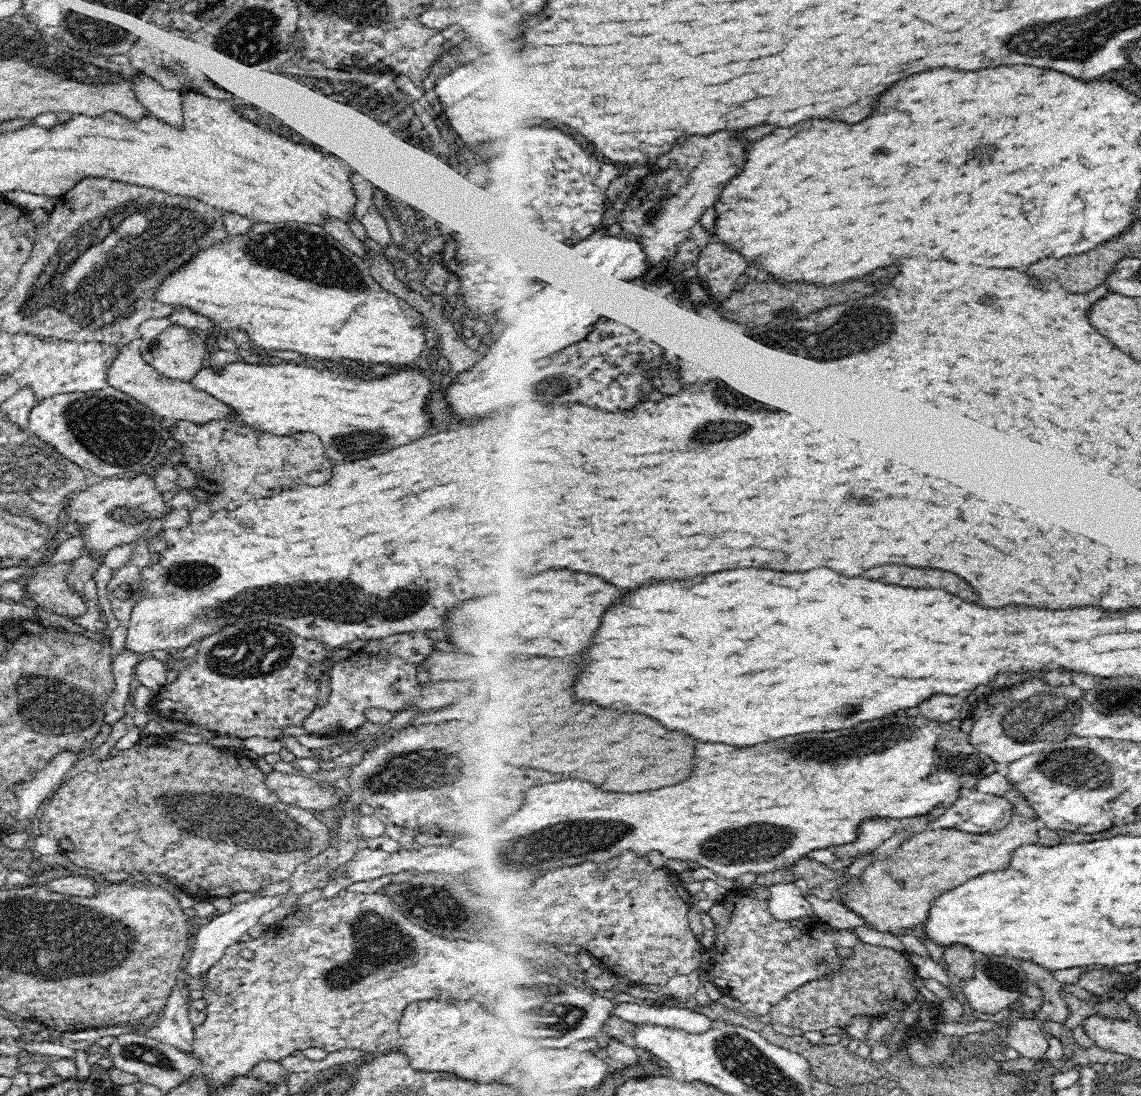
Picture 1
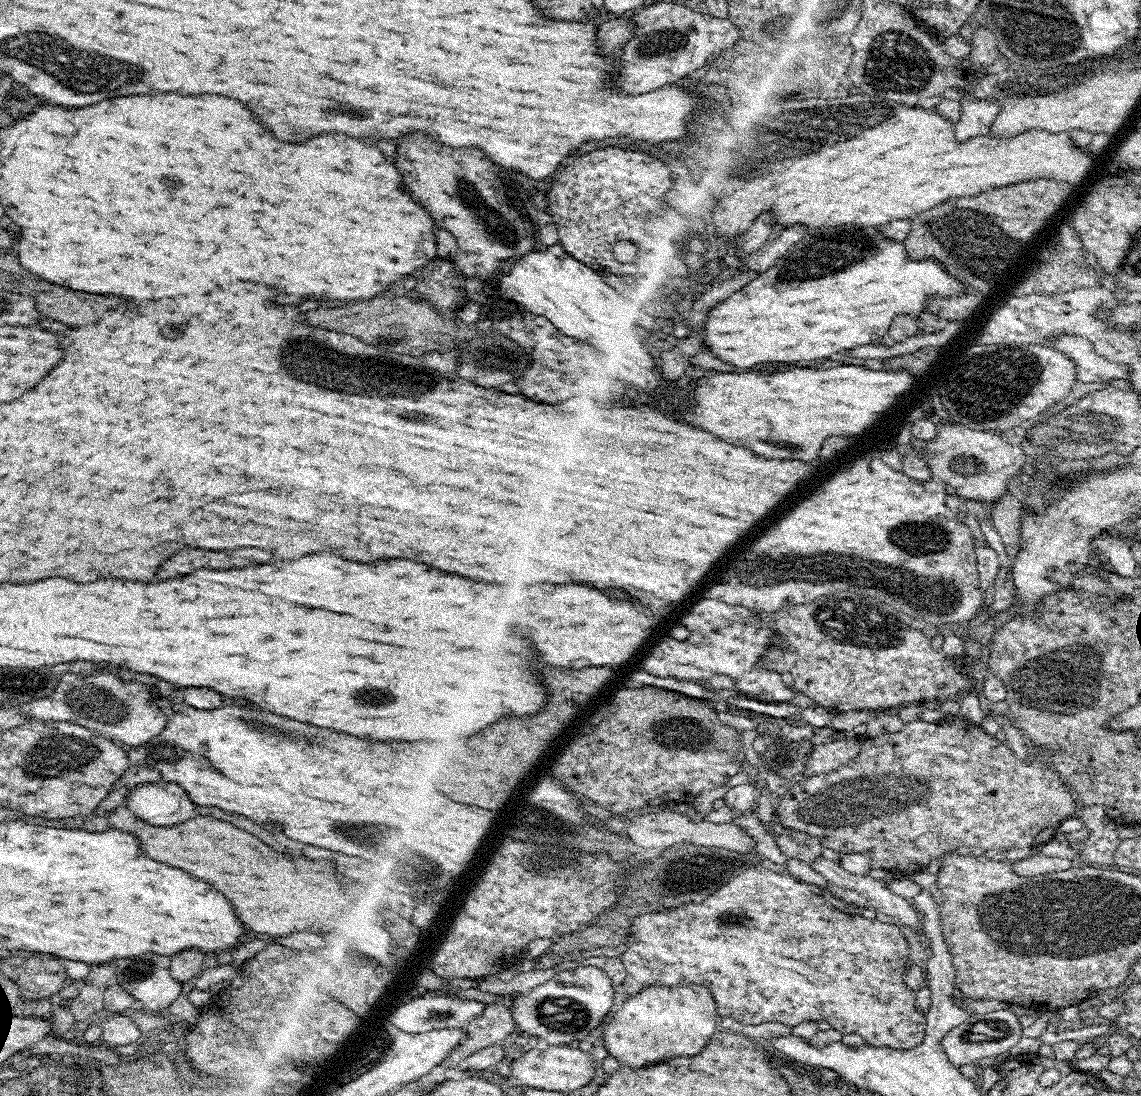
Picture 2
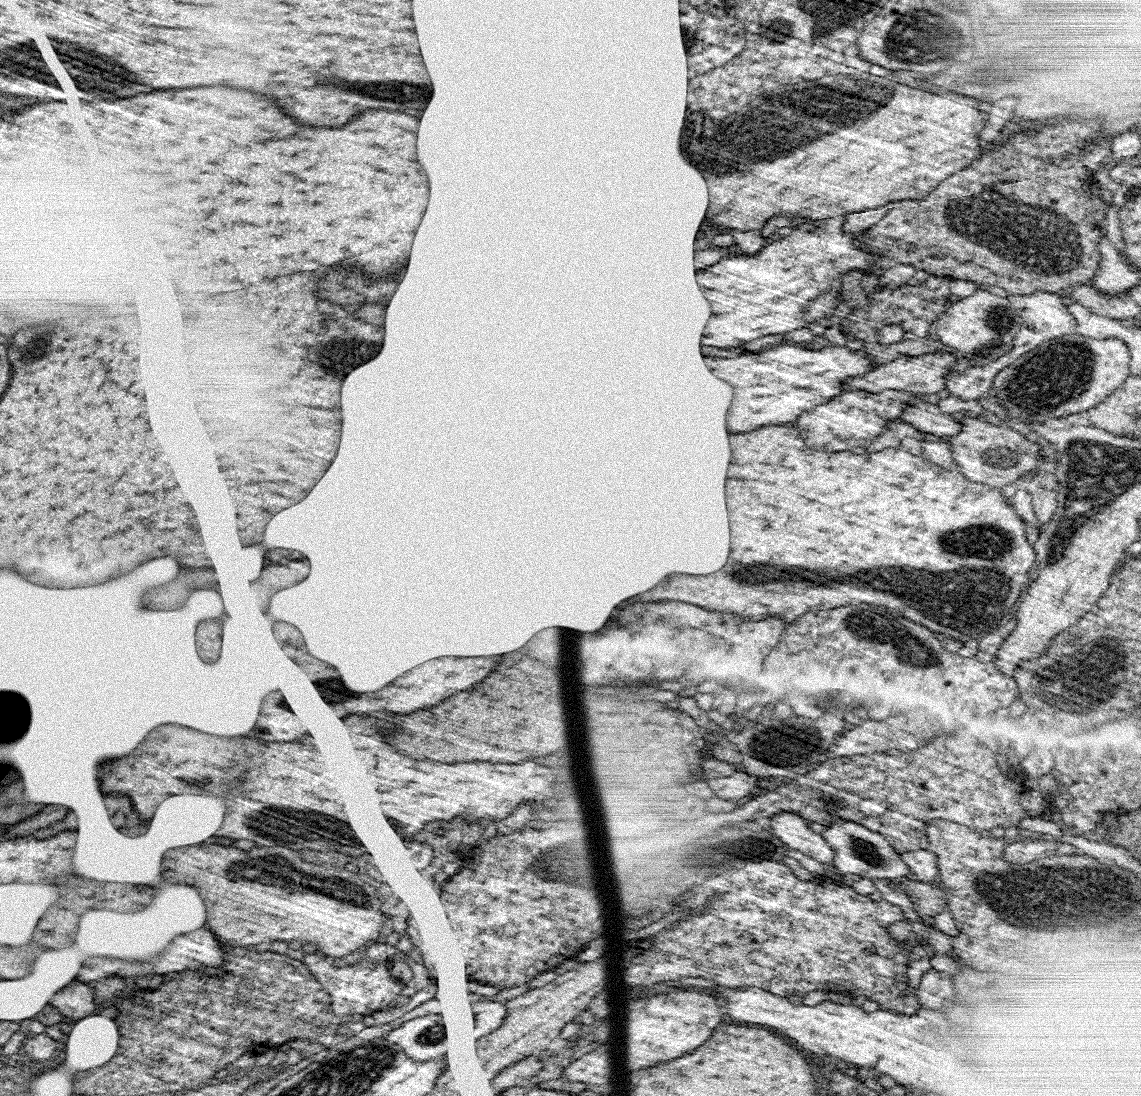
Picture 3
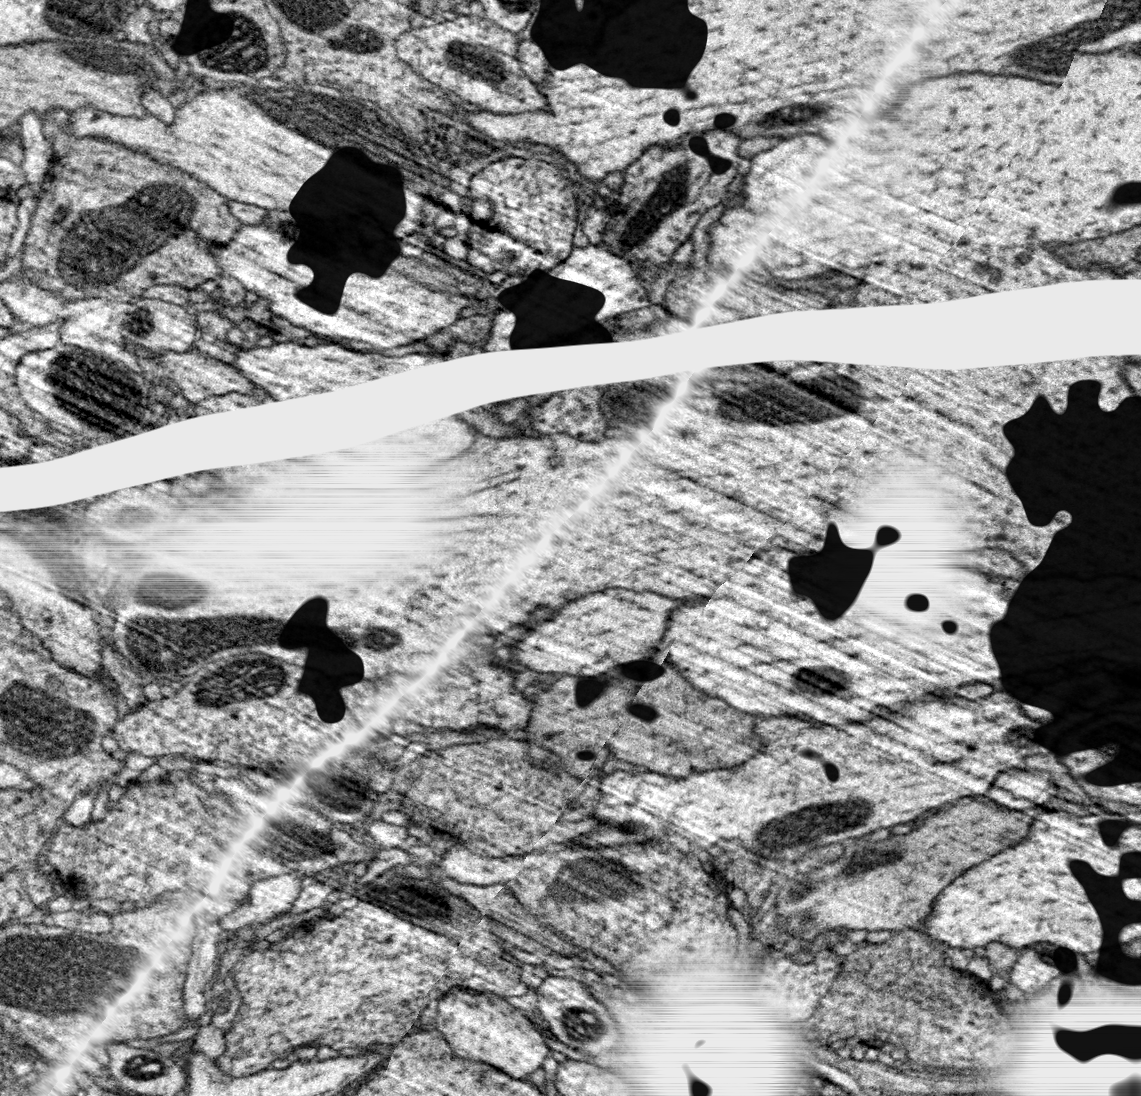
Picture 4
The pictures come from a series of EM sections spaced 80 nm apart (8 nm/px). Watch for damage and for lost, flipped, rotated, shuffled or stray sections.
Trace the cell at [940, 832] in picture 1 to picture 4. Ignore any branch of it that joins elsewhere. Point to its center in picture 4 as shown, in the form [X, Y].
[894, 884]

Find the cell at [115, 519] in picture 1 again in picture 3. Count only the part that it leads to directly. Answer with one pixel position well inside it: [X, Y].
[994, 456]

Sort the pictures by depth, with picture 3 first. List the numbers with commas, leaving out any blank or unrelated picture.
3, 4, 2, 1

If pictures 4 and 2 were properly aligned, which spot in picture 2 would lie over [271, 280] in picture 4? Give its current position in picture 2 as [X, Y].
[858, 305]

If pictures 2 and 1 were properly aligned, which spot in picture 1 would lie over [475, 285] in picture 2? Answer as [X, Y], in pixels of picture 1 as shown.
[687, 262]

